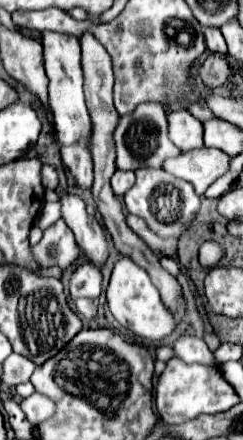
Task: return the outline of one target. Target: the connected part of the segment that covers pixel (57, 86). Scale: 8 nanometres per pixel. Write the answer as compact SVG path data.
M43 31L41 45L43 45L43 67L49 79L49 105L55 117L55 127L59 135L59 145L71 145L79 137L91 137L91 119L85 107L83 97L83 71L81 71L81 47L79 41L71 35Z

